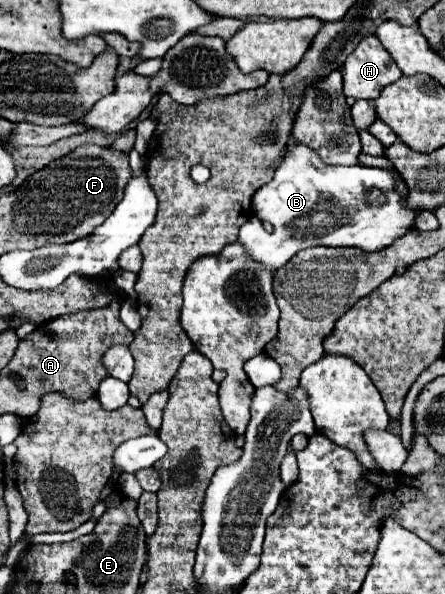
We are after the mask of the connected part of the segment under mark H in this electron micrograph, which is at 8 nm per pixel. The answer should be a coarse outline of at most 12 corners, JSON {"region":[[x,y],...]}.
{"region":[[366,37],[342,67],[344,95],[376,99],[402,77],[378,37]]}

